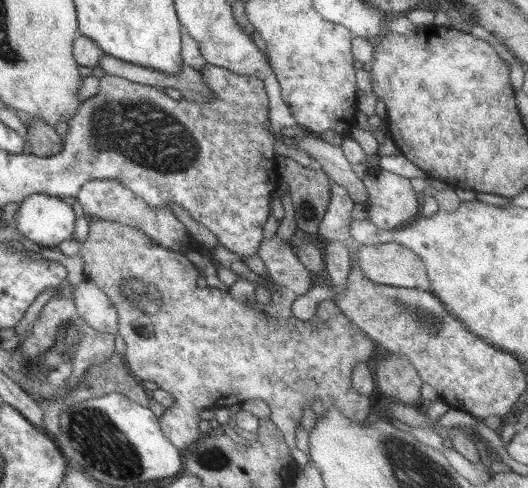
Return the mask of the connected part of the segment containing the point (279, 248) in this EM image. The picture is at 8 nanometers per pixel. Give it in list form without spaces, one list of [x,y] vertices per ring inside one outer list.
[[[103,220],[99,221],[89,221],[90,233],[88,239],[81,244],[80,256],[84,260],[84,275],[87,276],[90,281],[92,281],[113,303],[113,306],[117,309],[117,314],[119,315],[119,334],[123,337],[126,343],[126,353],[124,359],[126,365],[128,366],[128,371],[131,376],[136,376],[140,380],[152,381],[156,383],[160,389],[167,391],[174,397],[174,403],[159,417],[159,424],[162,431],[166,434],[166,437],[178,448],[186,450],[202,437],[200,428],[198,428],[201,421],[200,410],[221,408],[232,404],[239,404],[247,399],[262,399],[265,401],[271,409],[270,418],[272,423],[280,430],[282,433],[284,441],[288,444],[291,449],[296,448],[296,427],[300,425],[302,419],[302,409],[306,407],[312,407],[314,399],[320,398],[322,405],[325,409],[330,406],[336,406],[341,409],[341,414],[344,414],[348,419],[365,422],[370,417],[370,396],[365,396],[359,394],[358,391],[354,389],[352,385],[351,375],[352,370],[358,363],[368,363],[370,359],[374,359],[376,351],[378,351],[377,342],[374,341],[368,334],[364,333],[356,324],[352,323],[348,316],[344,315],[336,303],[329,301],[323,301],[318,304],[316,315],[307,321],[302,321],[296,319],[293,316],[291,307],[292,302],[298,297],[302,297],[304,293],[308,293],[316,285],[314,276],[312,276],[312,271],[304,266],[300,262],[300,259],[292,251],[291,244],[282,240],[278,235],[273,237],[268,237],[264,239],[258,249],[258,254],[256,254],[265,264],[268,277],[271,283],[271,295],[272,300],[270,303],[240,303],[234,300],[230,294],[221,291],[217,288],[210,288],[207,286],[204,289],[200,289],[197,284],[198,277],[202,275],[200,270],[193,265],[190,260],[191,256],[182,254],[179,251],[172,250],[170,248],[164,248],[162,245],[155,243],[150,240],[143,232],[137,231],[135,228],[127,227],[121,224],[116,224],[113,222],[106,222]]]

